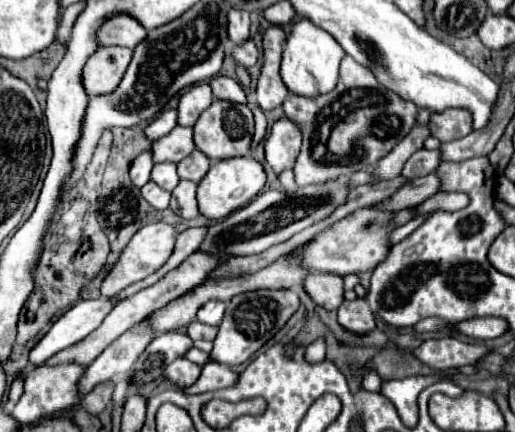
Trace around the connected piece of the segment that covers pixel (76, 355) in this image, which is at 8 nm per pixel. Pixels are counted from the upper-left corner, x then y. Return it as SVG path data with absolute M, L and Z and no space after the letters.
M192 253L180 267L168 271L158 283L154 283L152 287L146 287L122 301L118 301L112 311L106 315L104 323L94 331L90 333L84 341L80 341L80 345L72 345L72 349L60 353L60 357L54 357L52 361L48 361L48 365L56 365L56 361L80 361L80 365L90 365L116 337L120 337L120 333L128 331L132 325L140 323L144 317L148 317L148 313L154 313L156 309L162 309L166 307L170 301L174 301L176 297L192 291L196 285L200 285L200 281L204 281L204 277L208 275L208 269L214 269L222 259L214 257L214 255L208 255L208 253Z

